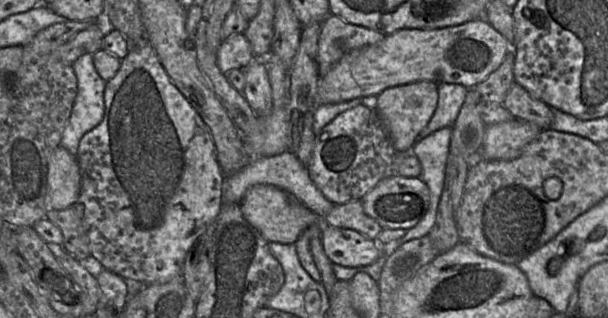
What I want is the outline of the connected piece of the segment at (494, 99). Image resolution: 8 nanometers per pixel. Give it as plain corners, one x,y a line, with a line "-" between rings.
511,48
499,68
473,88
478,92
482,101
503,104
507,93
514,83
513,67
514,53

